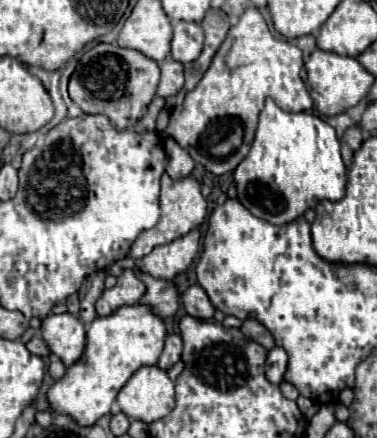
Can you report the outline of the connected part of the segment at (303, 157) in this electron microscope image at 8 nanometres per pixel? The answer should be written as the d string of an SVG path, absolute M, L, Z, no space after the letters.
M266 99L250 153L234 169L238 201L254 217L284 225L324 199L340 201L346 193L346 179L346 165L340 157L334 127L312 113L282 111L272 99Z

